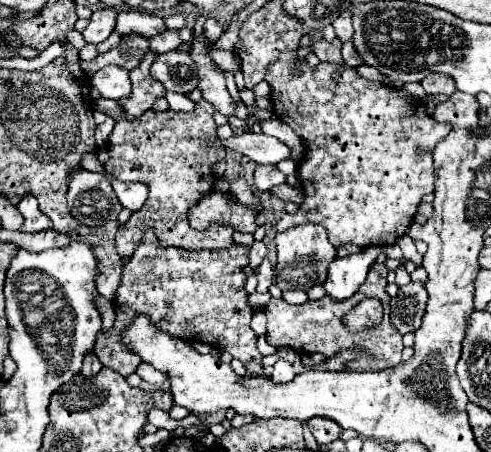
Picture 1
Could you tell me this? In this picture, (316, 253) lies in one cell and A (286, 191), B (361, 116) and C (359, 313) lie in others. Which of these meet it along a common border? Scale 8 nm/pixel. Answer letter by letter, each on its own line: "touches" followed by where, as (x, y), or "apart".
A: apart
B: touches (312, 223)
C: apart

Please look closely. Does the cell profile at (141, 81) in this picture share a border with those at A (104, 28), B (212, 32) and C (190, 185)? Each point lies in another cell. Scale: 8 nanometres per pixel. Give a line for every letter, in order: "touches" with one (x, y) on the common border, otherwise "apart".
A: apart
B: apart
C: touches (137, 119)

